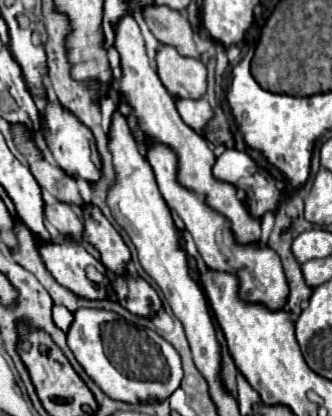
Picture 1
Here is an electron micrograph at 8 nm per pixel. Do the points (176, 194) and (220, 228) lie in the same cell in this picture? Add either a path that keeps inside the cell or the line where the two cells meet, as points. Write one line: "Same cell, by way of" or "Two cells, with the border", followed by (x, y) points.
Same cell, by way of (196, 210)

